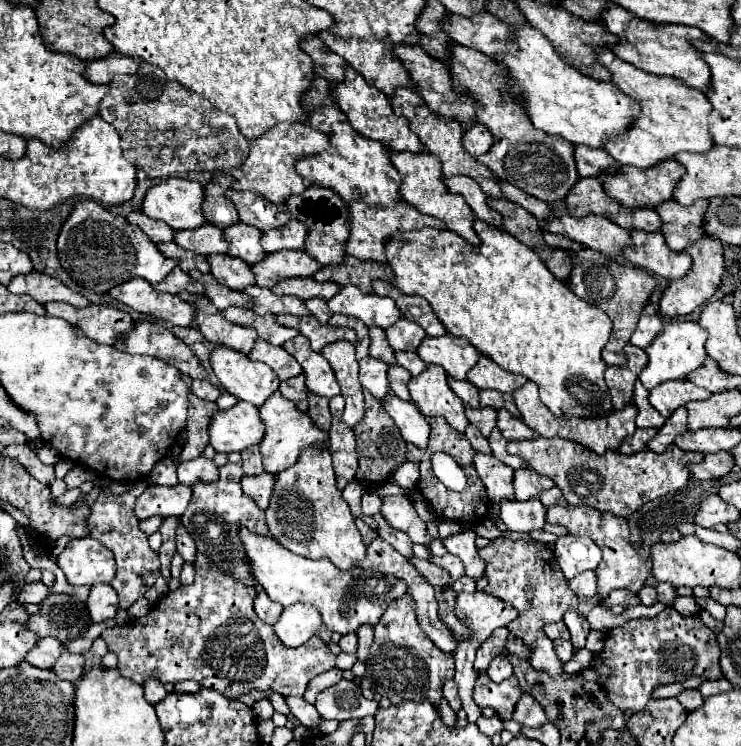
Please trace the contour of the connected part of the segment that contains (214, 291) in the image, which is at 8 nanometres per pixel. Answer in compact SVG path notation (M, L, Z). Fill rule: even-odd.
M194 269L194 271L190 271L190 275L204 285L204 295L208 299L212 299L212 305L216 309L224 309L230 305L252 309L252 299L248 299L248 295L244 295L242 291L232 291L232 289L216 283L216 279L212 279L210 273L200 273Z

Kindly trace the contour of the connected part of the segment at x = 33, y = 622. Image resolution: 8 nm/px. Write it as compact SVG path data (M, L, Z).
M48 593L48 597L38 603L38 607L40 607L40 611L36 615L30 615L30 619L26 623L28 631L32 631L40 637L56 637L64 645L66 645L66 641L80 637L80 631L92 623L86 603L78 601L76 597L70 597L66 593Z

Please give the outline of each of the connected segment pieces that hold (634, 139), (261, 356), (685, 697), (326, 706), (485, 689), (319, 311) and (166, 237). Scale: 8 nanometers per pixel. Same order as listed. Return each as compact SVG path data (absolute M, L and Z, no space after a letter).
M598 49L596 59L602 67L608 69L612 85L616 85L624 95L638 101L640 113L626 133L608 139L604 145L606 153L616 159L620 165L632 167L652 167L664 159L672 159L680 151L708 151L712 143L712 135L708 131L708 115L712 111L708 99L698 89L684 85L674 77L656 77L646 73L622 59L618 59L612 51Z
M256 339L254 349L248 353L248 357L252 361L262 361L262 363L270 365L280 381L302 373L300 363L292 355L288 355L282 347L272 347L270 343L264 343L262 339Z
M698 689L682 691L676 699L680 701L680 705L682 705L686 711L692 711L692 709L696 709L696 707L700 707L700 705L704 703L704 699L702 699L702 695L700 695L700 691L698 691Z
M342 679L338 685L324 689L316 699L316 709L324 719L348 721L360 719L366 715L376 715L380 703L366 699L354 681Z
M480 675L474 685L474 701L480 709L492 707L498 717L512 719L512 711L516 707L516 699L520 699L522 691L520 685L516 683L516 677L510 677L502 683L494 683L488 679L488 675Z
M314 297L314 299L304 301L304 305L306 305L306 309L310 311L310 315L312 315L316 321L320 321L320 323L328 323L328 319L332 317L332 313L328 311L328 305L326 305L324 299Z
M132 211L128 217L126 217L128 223L132 225L138 225L154 243L162 243L162 241L174 241L174 231L164 225L164 221L156 221L156 219L150 219L146 217L142 211Z

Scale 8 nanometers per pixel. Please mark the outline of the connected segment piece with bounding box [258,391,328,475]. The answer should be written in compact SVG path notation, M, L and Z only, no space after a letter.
M276 391L272 397L268 397L264 401L264 405L258 407L258 413L260 413L260 419L266 427L266 433L260 441L260 453L262 453L262 459L264 459L264 471L276 475L288 467L292 467L292 463L296 463L296 459L300 457L300 451L304 447L310 447L310 445L322 445L322 447L328 447L328 435L324 431L320 431L308 413L300 411L298 407L294 407L292 401L284 399L280 395L280 391Z

